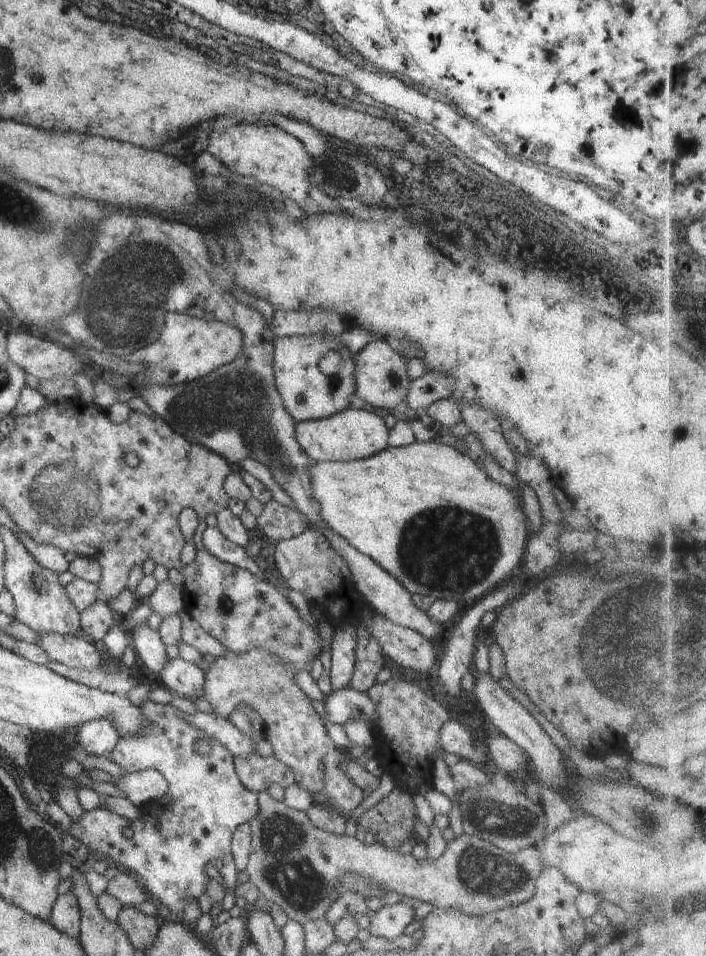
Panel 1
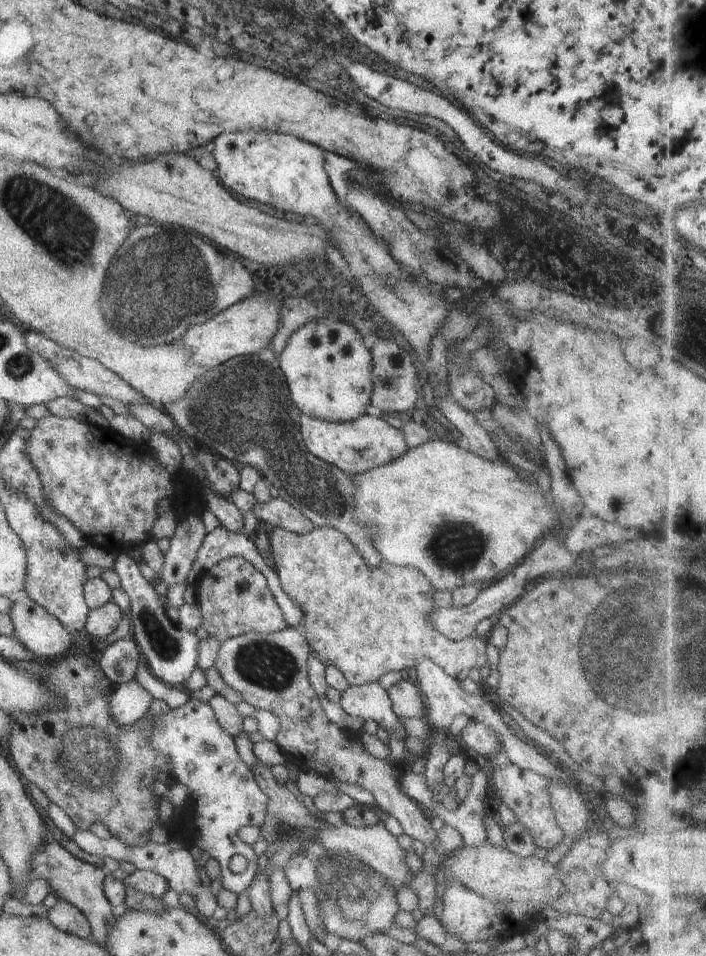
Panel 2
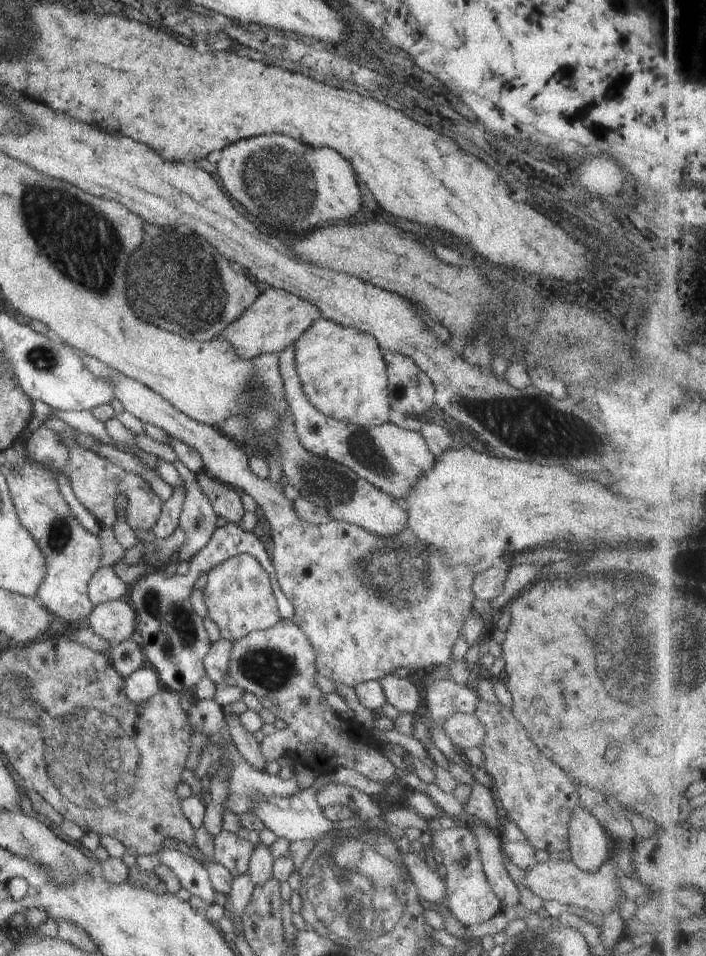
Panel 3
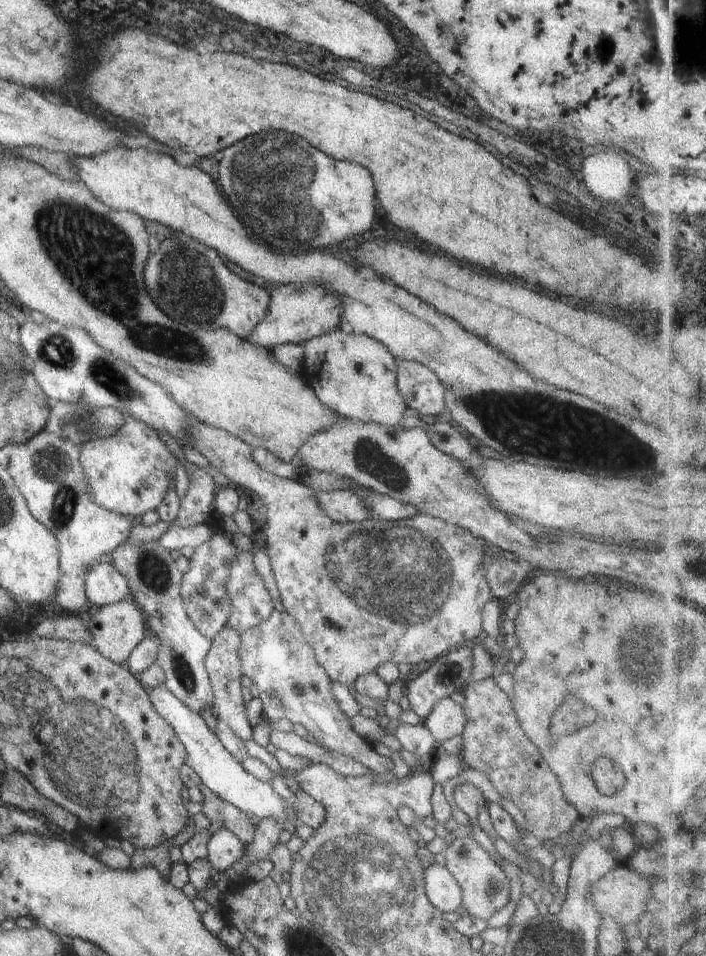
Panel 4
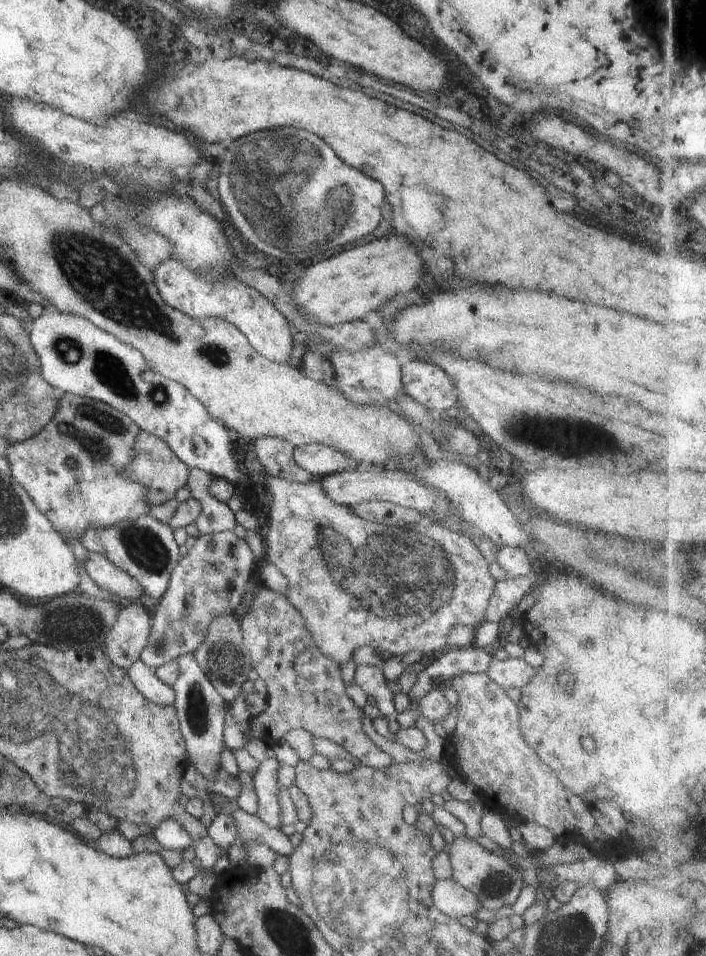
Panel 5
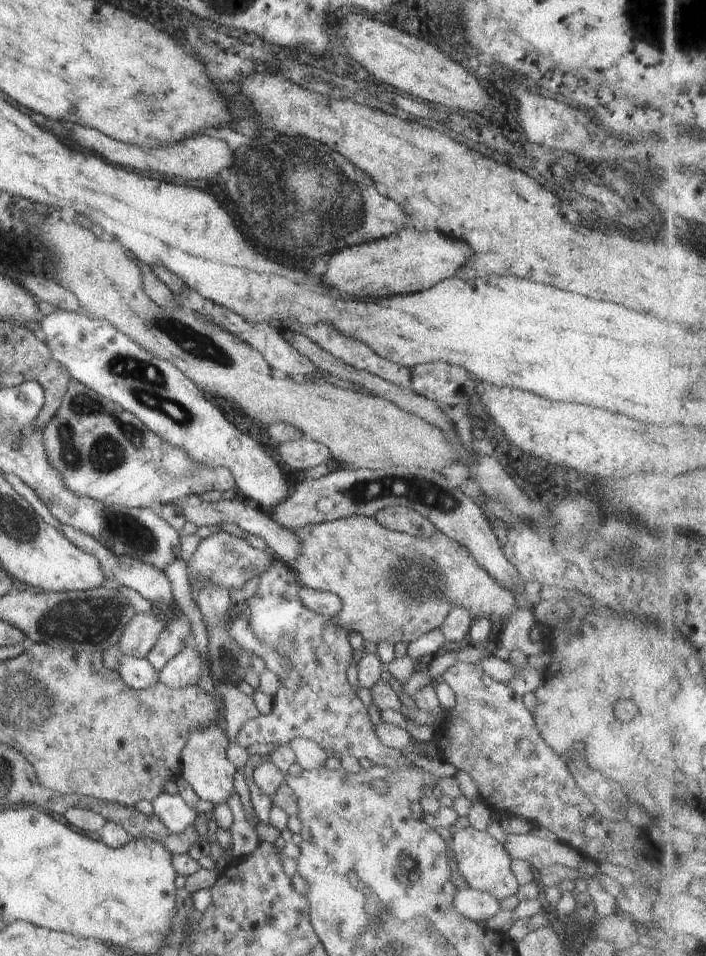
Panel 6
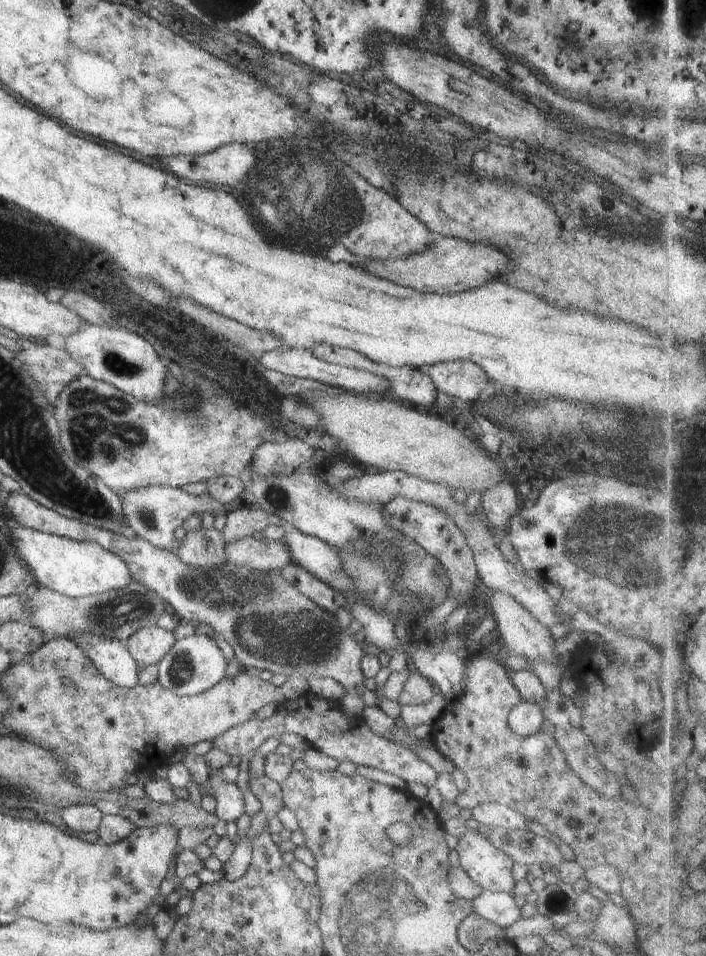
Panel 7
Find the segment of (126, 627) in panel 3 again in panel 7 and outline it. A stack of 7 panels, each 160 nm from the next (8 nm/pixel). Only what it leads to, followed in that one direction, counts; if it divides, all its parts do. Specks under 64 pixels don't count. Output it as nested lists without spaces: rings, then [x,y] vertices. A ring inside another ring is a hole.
[[[150,627],[136,632],[126,643],[132,659],[139,669],[157,665],[172,646],[176,639],[172,631],[161,627]]]

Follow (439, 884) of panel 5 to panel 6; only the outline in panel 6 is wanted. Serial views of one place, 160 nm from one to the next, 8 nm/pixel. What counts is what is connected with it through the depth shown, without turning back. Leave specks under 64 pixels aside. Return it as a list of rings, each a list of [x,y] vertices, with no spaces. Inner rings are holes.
[[[472,887],[457,890],[454,898],[454,908],[475,923],[484,922],[502,911],[498,897]]]

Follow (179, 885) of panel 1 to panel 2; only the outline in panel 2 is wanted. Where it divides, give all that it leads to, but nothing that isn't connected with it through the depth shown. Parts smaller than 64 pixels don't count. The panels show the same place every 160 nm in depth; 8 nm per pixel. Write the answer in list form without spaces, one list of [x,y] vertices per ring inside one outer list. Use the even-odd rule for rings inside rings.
[[[192,698],[184,706],[154,718],[154,730],[150,728],[150,732],[150,742],[146,744],[170,760],[169,776],[190,790],[181,814],[173,813],[165,825],[170,842],[178,840],[186,850],[197,844],[202,852],[218,860],[218,864],[229,864],[233,856],[243,856],[248,866],[242,874],[232,874],[232,892],[245,893],[257,876],[257,856],[237,833],[243,826],[258,827],[264,822],[268,798],[256,785],[253,772],[238,756],[235,738],[218,726],[208,702]],[[206,743],[213,744],[214,748],[207,747]]]

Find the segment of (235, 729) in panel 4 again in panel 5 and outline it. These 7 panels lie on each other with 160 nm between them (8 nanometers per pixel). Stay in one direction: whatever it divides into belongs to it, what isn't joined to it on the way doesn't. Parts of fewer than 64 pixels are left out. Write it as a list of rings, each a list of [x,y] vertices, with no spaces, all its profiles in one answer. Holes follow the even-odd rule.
[[[232,614],[216,616],[210,622],[206,640],[192,655],[209,678],[213,688],[224,698],[224,702],[227,704],[234,702],[241,694],[242,685],[247,682],[246,676],[253,668],[250,652],[245,648],[241,624],[238,624]]]

